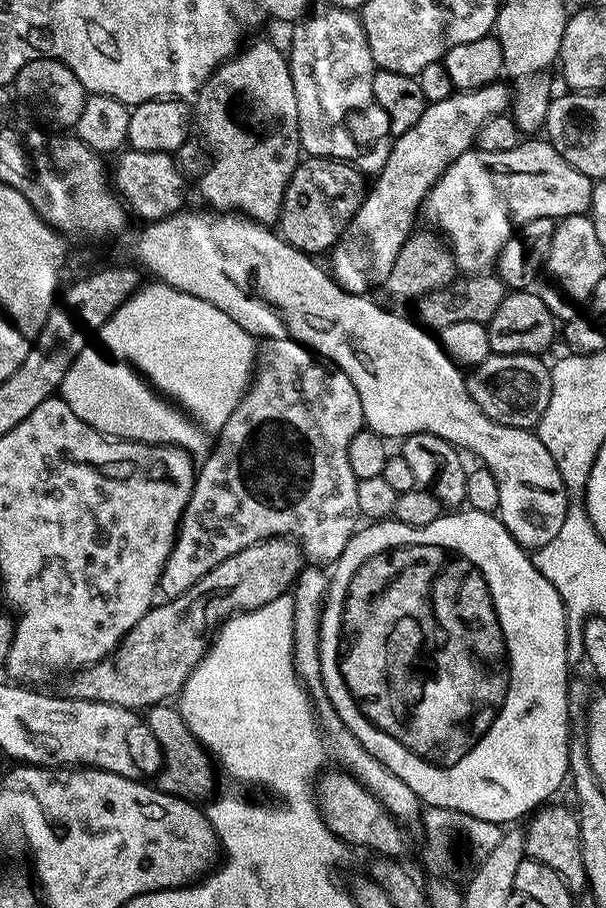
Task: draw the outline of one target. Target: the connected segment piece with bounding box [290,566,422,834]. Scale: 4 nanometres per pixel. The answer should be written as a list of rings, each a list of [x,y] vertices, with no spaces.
[[[305,566],[301,568],[296,583],[291,589],[292,605],[294,606],[294,646],[292,647],[292,661],[296,666],[296,673],[300,676],[301,682],[308,690],[308,696],[316,709],[316,718],[330,745],[330,752],[333,757],[340,759],[339,767],[349,772],[367,792],[374,794],[382,802],[382,806],[395,816],[401,828],[409,834],[419,833],[422,828],[422,805],[418,794],[394,774],[394,770],[383,760],[373,749],[367,748],[338,718],[334,706],[328,700],[326,686],[323,678],[324,660],[320,657],[320,623],[324,613],[324,602],[328,599],[329,573],[320,566]]]

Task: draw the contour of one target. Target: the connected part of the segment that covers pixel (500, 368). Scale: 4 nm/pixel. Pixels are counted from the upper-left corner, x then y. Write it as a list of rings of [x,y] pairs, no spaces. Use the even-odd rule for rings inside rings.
[[[490,355],[467,373],[468,389],[478,406],[494,422],[515,428],[535,429],[552,393],[552,373],[540,356]]]

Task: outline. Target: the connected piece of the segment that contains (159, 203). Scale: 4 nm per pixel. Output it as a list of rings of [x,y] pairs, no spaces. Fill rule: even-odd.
[[[128,148],[113,160],[116,161],[113,164],[111,161],[110,164],[112,187],[133,217],[141,216],[141,221],[151,222],[161,220],[163,216],[170,216],[185,207],[186,177],[180,172],[172,154]]]

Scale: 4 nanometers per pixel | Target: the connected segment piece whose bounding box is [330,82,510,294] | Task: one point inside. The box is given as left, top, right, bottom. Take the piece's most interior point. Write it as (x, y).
(362, 259)

